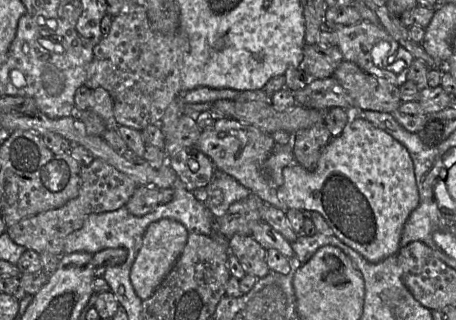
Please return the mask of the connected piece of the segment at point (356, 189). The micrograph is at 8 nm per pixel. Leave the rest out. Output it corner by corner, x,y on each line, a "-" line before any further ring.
360,117
351,118
343,132
331,138
314,170
307,170
294,161
283,169
283,178
283,184
277,188
278,197
285,205
285,209
280,210
320,213
335,237
372,263
398,253
404,225
419,204
414,164
406,147
386,131

